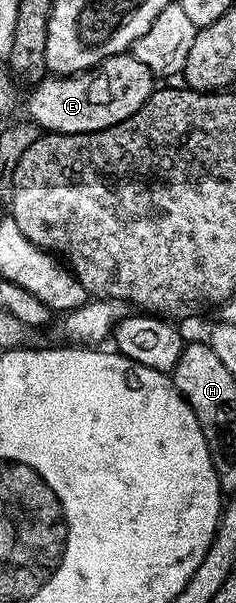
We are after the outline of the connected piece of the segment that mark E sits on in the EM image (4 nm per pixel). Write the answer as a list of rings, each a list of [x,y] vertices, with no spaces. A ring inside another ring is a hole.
[[[130,53],[110,55],[89,73],[73,77],[46,77],[26,103],[29,122],[46,133],[75,135],[98,132],[135,115],[154,92],[146,84],[148,72],[143,62]]]

